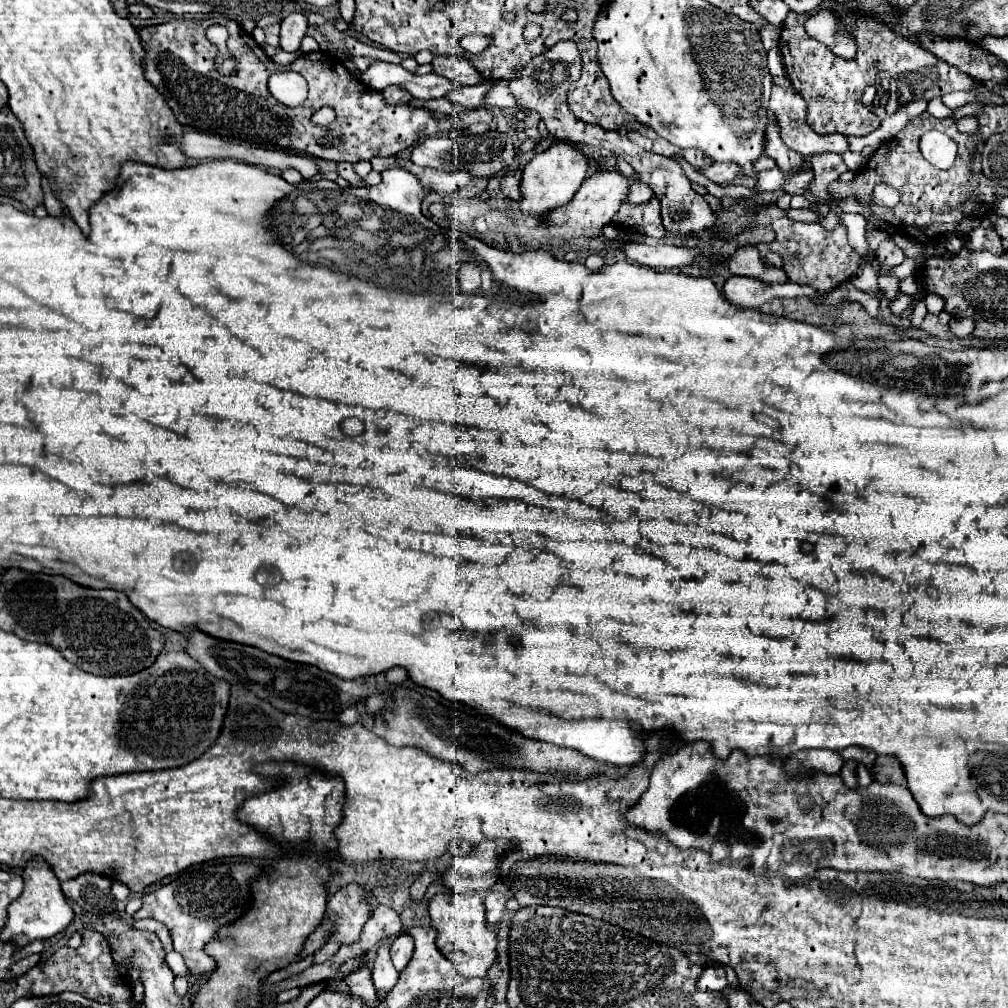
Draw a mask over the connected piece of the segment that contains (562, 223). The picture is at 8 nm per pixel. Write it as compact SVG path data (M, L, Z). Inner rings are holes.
M596 171L590 177L584 179L584 183L580 185L580 189L576 191L574 199L552 211L548 215L548 221L552 223L550 235L554 239L574 239L574 237L590 237L592 233L598 233L604 225L608 225L612 221L612 217L616 215L620 203L628 197L628 179L622 173L610 173L610 171Z

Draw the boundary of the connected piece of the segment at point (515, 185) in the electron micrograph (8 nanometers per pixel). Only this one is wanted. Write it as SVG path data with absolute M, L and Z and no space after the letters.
M504 173L502 181L500 181L500 191L512 199L512 201L518 201L520 199L520 177L518 175L508 175Z

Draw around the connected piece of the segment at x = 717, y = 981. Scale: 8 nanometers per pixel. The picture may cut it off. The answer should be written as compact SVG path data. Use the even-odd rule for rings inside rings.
M706 967L696 981L696 987L700 991L722 991L726 989L726 985L728 981L726 981L726 973L722 967Z

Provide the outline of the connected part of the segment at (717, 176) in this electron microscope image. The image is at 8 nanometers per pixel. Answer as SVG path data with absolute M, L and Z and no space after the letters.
M712 163L710 167L702 169L702 175L706 175L710 181L718 185L732 185L734 179L744 177L744 171L734 163Z

